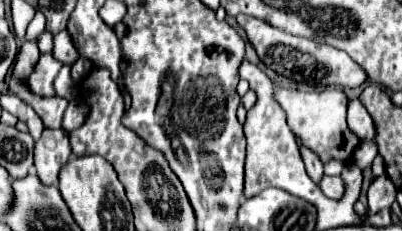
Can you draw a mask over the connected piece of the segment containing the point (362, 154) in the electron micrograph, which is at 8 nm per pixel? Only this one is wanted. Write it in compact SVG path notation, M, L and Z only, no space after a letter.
M361 143L361 145L357 147L357 151L353 153L351 163L353 163L353 165L357 165L359 169L371 167L371 163L373 163L375 155L377 155L377 147L375 147L375 143Z

